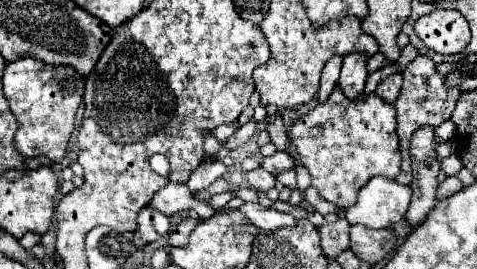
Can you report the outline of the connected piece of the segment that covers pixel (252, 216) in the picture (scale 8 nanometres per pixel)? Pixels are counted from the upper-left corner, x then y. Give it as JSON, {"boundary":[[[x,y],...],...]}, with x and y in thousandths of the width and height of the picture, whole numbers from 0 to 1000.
{"boundary":[[[512,751],[499,773],[541,855],[579,855],[579,848],[595,848],[595,840],[616,840],[621,810],[608,796],[591,796],[579,788],[570,773],[549,773],[537,751]]]}

